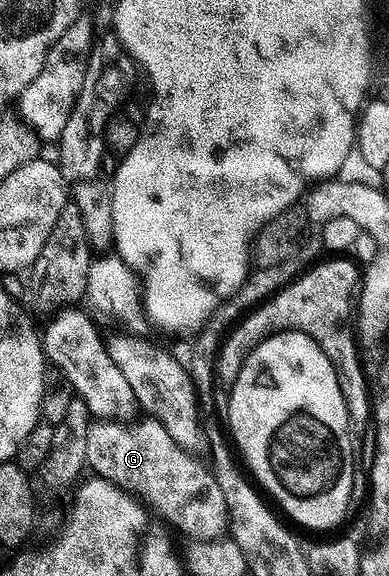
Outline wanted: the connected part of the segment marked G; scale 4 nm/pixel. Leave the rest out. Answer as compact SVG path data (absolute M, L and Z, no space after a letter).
M147 419L148 422L142 422L139 426L130 426L134 424L127 424L122 420L94 420L91 421L90 431L88 432L88 448L86 449L86 466L89 467L97 477L106 478L112 484L116 484L121 490L126 491L128 494L134 495L139 502L142 503L143 507L155 510L164 521L170 526L175 526L182 534L187 534L185 537L190 540L197 540L200 542L212 542L221 539L223 535L227 533L230 525L230 510L226 507L226 501L224 500L224 492L220 492L220 484L218 483L217 477L213 473L210 474L197 462L195 455L191 451L186 450L176 440L172 440L172 436L162 427L161 423L154 419Z

